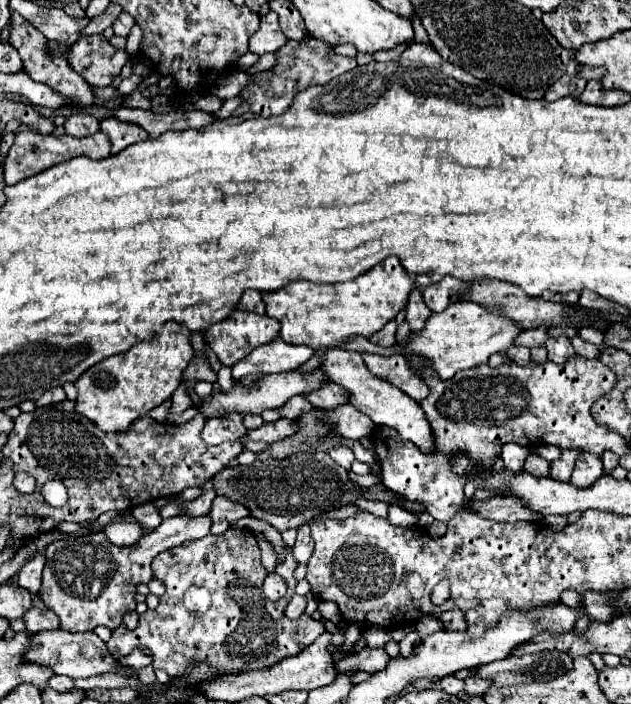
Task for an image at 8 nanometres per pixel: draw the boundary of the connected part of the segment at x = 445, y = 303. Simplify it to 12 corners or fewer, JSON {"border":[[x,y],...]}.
{"border":[[443,277],[419,287],[431,311],[447,309],[467,283]]}

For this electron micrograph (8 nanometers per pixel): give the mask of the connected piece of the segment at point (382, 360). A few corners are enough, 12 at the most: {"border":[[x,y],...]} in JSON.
{"border":[[361,353],[375,377],[395,385],[415,401],[429,393],[403,355]]}

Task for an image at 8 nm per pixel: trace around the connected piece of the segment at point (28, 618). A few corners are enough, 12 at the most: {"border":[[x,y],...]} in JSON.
{"border":[[29,609],[25,625],[31,633],[59,629],[51,609]]}

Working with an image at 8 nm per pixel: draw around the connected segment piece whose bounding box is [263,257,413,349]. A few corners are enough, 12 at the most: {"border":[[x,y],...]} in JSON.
{"border":[[397,257],[343,283],[263,293],[281,339],[311,349],[371,337],[405,309]]}

